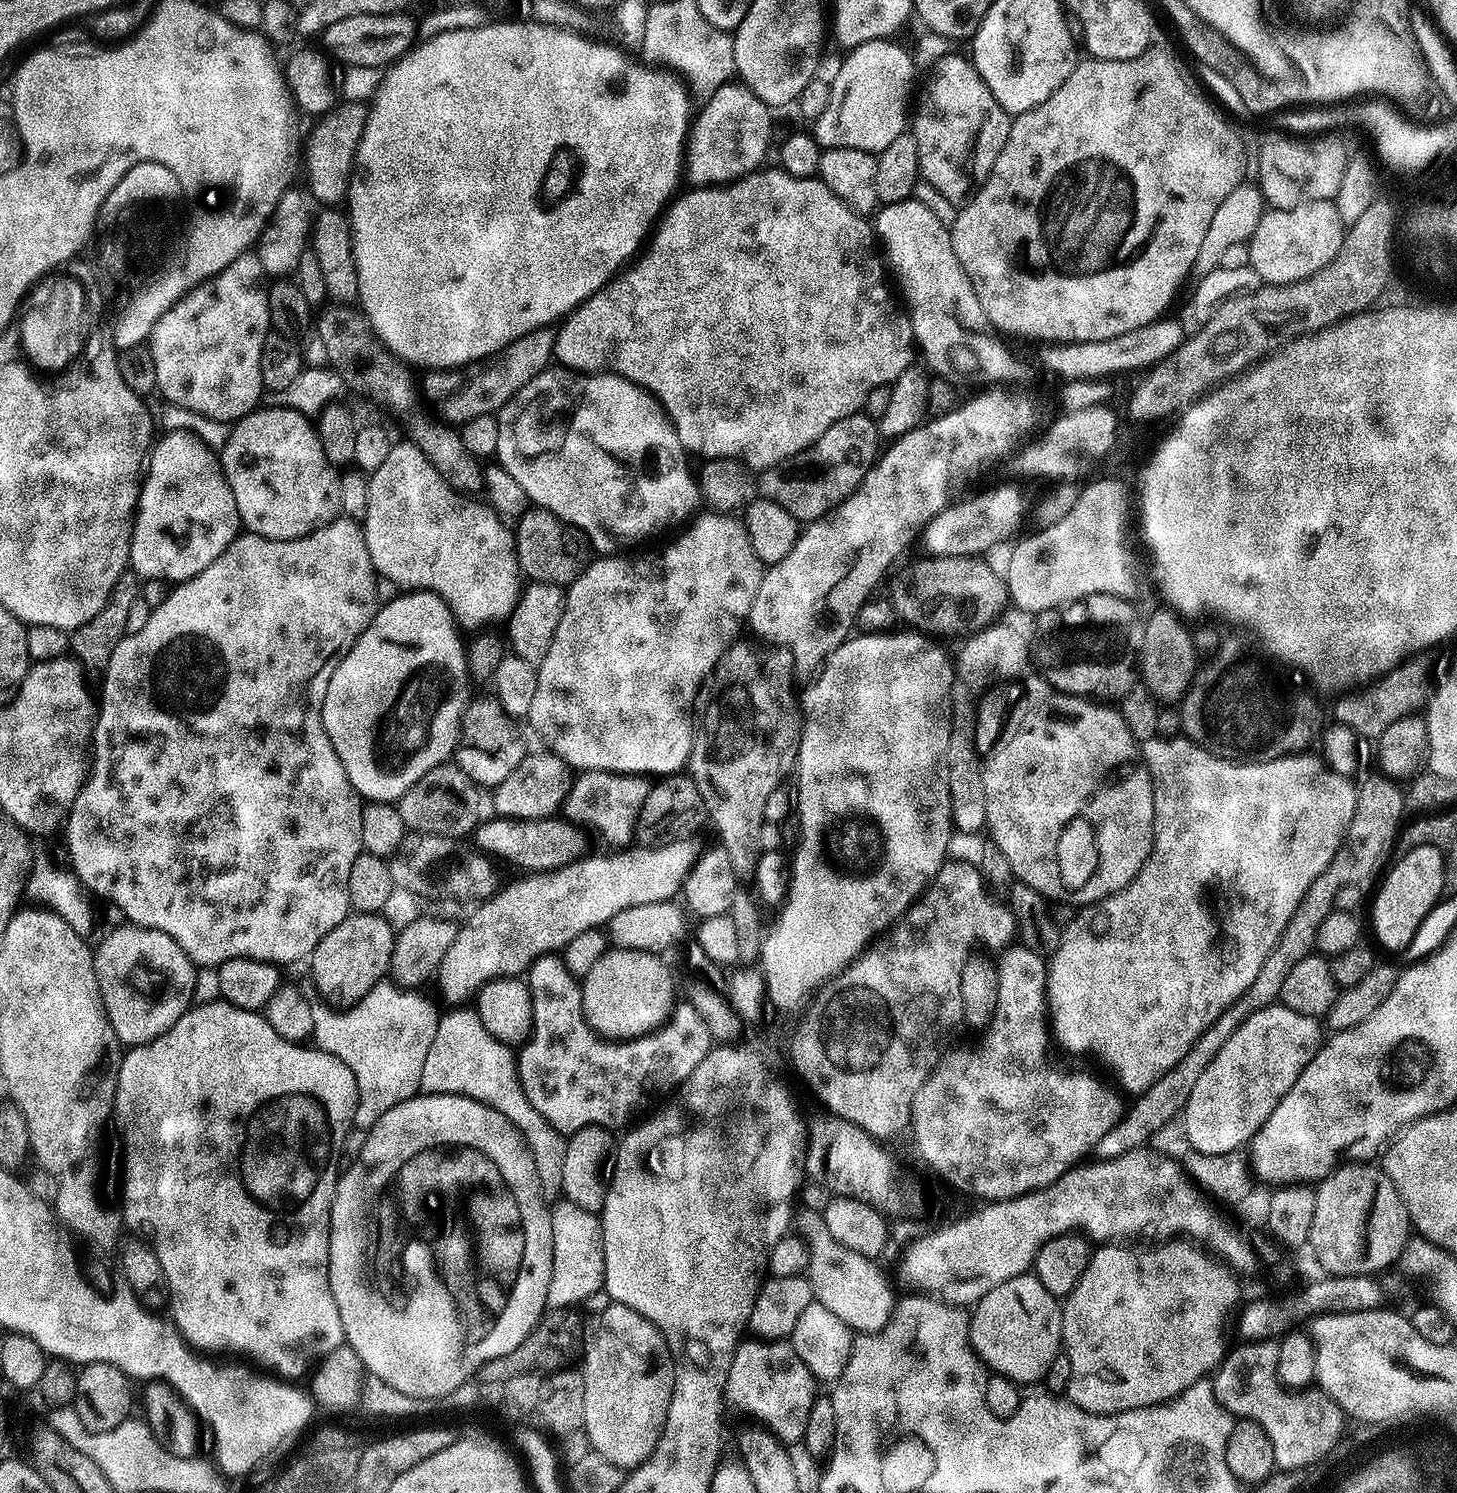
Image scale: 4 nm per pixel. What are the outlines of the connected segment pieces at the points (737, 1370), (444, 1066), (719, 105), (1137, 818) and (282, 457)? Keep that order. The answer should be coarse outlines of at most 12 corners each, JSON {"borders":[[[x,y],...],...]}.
{"borders":[[[745,1338],[724,1387],[785,1445],[818,1381],[791,1343]],[[471,1007],[441,1015],[420,1092],[469,1096],[528,1143],[545,1200],[565,1137],[530,1106],[513,1049]],[[743,82],[699,105],[686,180],[727,184],[757,171],[770,108]],[[1147,771],[1105,783],[1089,815],[1101,869],[1071,893],[1097,904],[1136,877],[1154,838]],[[292,407],[235,421],[218,459],[240,523],[302,539],[341,477]]]}

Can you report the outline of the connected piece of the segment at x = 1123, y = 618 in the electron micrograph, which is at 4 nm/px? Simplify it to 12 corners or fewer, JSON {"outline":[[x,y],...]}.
{"outline":[[1096,592],[1035,617],[1035,671],[1112,702],[1138,680],[1144,620]]}

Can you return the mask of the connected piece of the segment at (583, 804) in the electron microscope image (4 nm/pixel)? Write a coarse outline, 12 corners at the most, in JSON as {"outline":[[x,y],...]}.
{"outline":[[581,771],[562,812],[609,849],[633,843],[649,790],[637,776]]}

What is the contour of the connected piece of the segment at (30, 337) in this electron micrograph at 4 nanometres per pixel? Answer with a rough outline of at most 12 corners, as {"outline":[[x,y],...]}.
{"outline":[[69,275],[29,291],[18,326],[39,371],[67,369],[82,346],[83,289]]}

